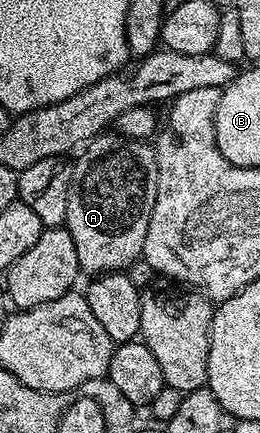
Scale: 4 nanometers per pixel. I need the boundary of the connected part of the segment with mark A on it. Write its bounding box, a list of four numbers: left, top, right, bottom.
[64,131,158,275]

